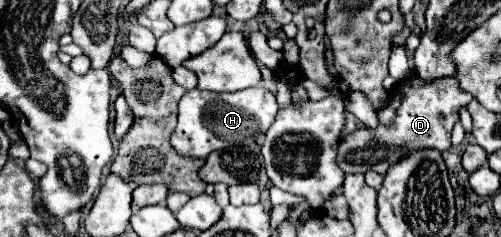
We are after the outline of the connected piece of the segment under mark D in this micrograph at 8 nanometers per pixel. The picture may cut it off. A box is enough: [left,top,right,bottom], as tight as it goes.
[336,77,472,175]

